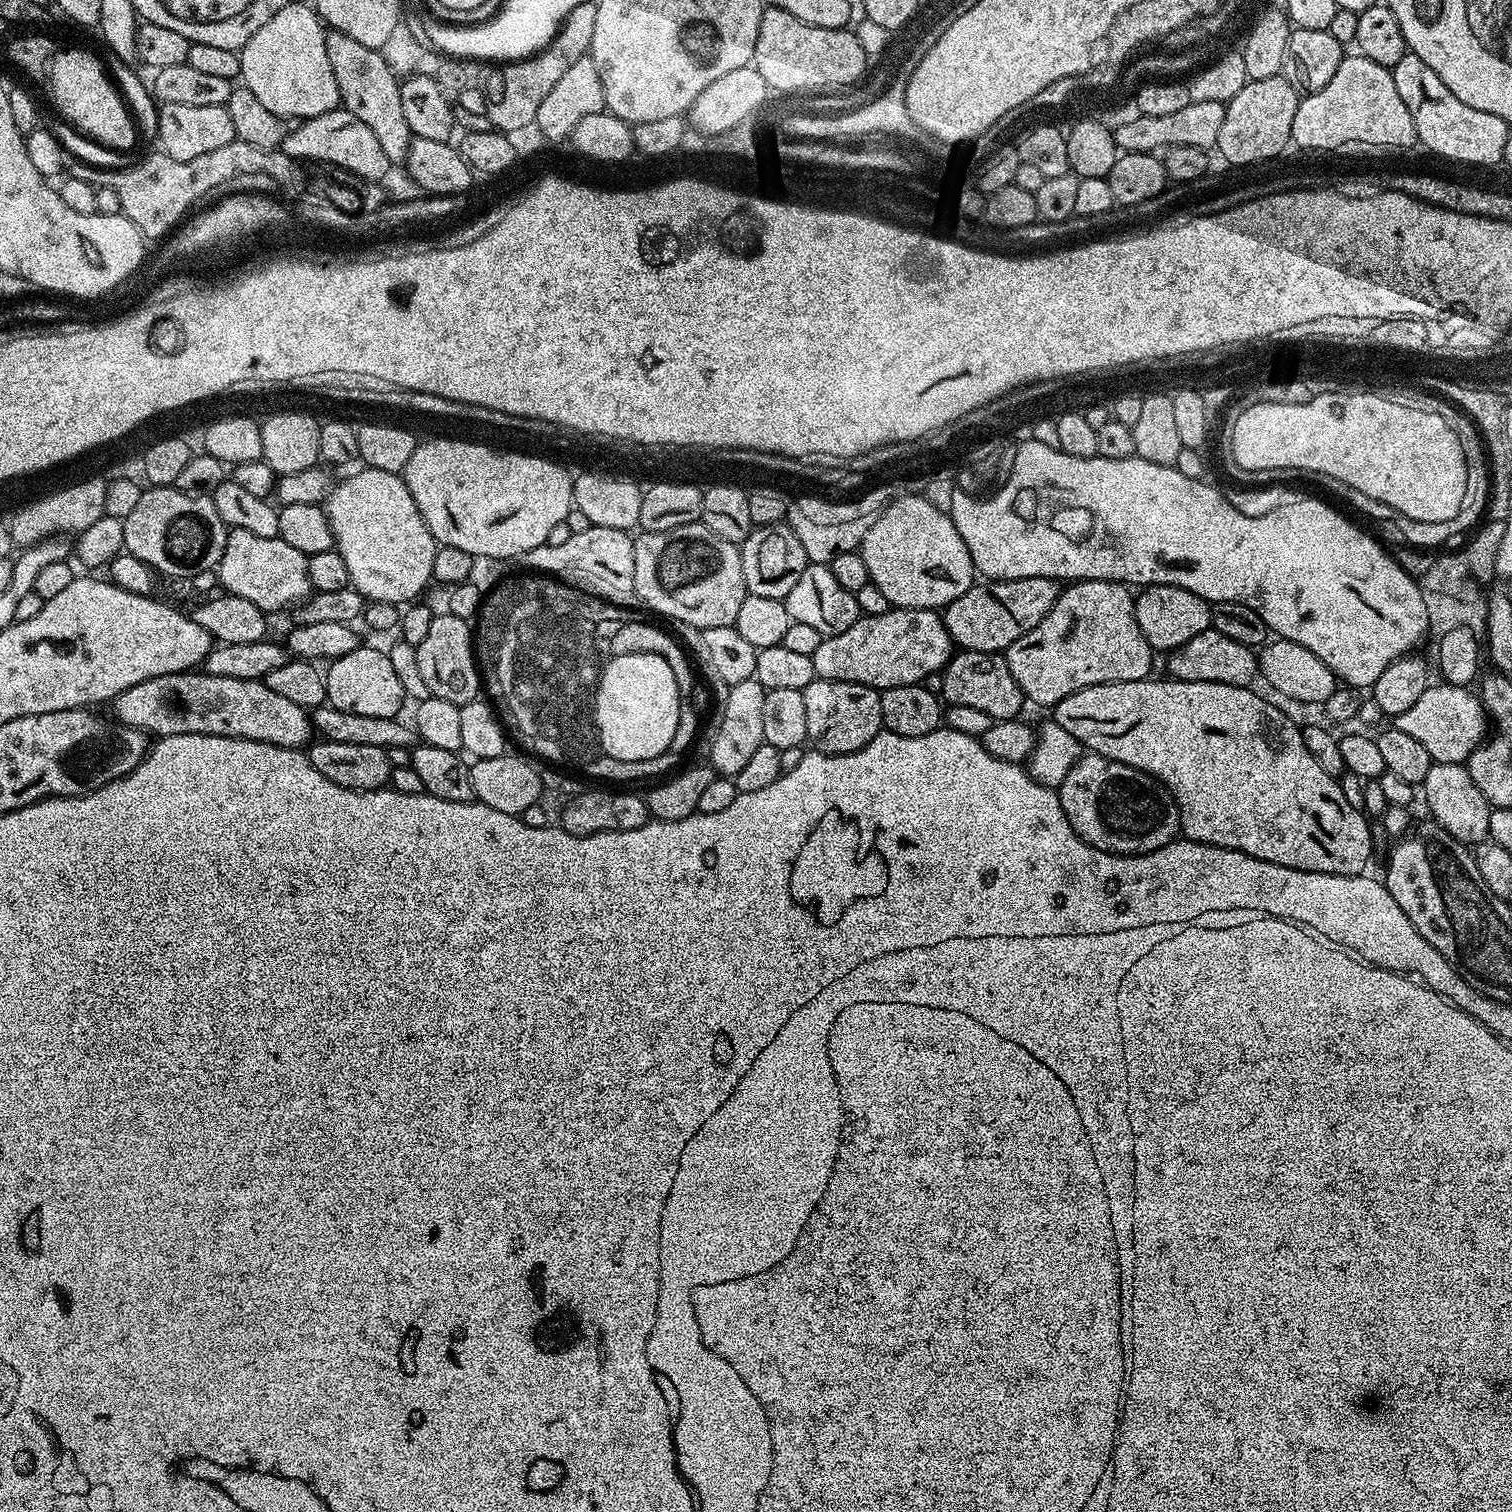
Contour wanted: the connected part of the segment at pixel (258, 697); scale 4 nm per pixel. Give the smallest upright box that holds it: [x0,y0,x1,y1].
[110,670,314,750]

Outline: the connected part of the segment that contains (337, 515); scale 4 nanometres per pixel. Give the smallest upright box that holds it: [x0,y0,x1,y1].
[322,466,438,606]

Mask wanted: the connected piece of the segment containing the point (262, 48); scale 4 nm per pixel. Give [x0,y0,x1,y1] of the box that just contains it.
[239,2,340,122]

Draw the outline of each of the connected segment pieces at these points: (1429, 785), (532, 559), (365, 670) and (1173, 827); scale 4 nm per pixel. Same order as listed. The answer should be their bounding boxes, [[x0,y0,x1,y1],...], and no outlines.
[[1422,763,1492,846],[523,526,638,610],[324,646,406,719],[1058,755,1180,856]]

